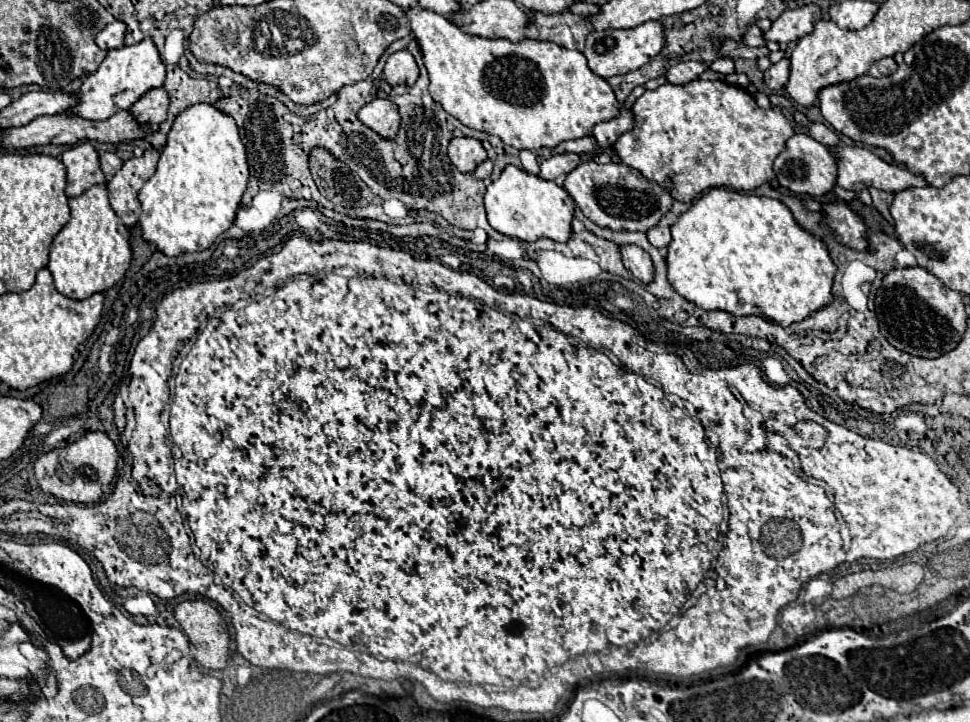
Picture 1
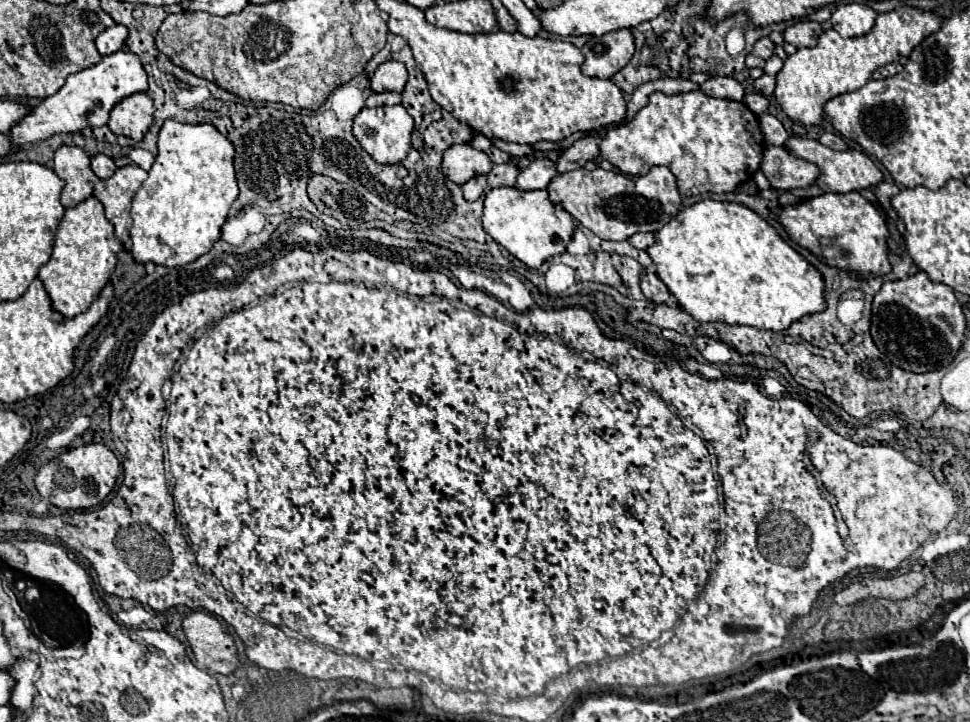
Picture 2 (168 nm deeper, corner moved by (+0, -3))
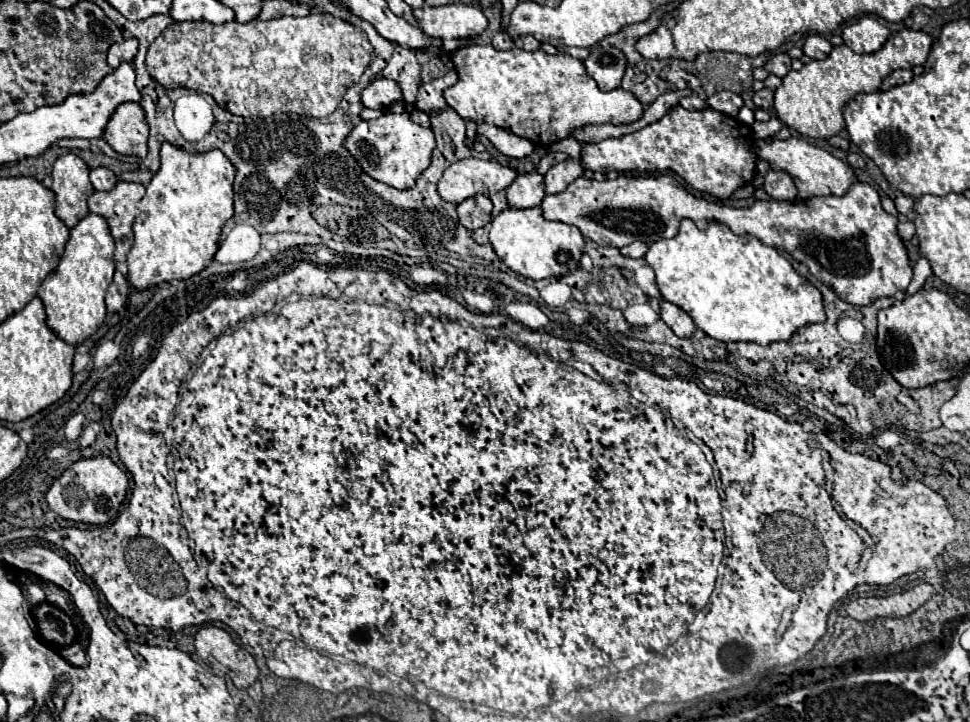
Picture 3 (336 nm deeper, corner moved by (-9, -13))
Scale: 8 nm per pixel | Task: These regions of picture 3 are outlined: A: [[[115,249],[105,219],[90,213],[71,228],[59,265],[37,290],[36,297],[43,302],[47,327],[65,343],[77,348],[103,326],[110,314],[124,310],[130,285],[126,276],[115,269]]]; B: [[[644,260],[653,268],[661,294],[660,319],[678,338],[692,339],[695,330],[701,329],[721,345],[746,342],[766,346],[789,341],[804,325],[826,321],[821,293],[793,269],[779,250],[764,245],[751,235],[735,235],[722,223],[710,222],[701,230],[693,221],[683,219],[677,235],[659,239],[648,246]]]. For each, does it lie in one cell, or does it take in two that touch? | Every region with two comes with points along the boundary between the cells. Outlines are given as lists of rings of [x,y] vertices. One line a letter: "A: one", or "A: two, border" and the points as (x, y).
A: two, border (116, 270), (105, 291), (106, 307), (109, 314)
B: two, border (661, 299), (680, 307), (698, 328)

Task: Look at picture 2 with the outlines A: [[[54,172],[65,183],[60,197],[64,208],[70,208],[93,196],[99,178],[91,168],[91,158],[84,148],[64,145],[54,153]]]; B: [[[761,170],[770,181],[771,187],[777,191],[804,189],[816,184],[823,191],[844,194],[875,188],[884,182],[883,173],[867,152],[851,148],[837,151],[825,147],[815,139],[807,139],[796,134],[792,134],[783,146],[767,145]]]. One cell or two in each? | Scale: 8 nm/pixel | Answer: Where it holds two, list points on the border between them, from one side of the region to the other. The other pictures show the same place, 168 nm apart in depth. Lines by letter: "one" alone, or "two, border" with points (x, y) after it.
A: one
B: two, border (783, 146), (795, 156), (814, 162), (819, 167), (816, 183)

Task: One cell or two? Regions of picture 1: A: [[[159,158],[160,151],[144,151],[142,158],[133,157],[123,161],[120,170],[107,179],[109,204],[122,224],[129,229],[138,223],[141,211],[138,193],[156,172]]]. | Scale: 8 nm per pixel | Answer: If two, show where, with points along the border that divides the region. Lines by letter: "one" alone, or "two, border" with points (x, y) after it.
A: one

